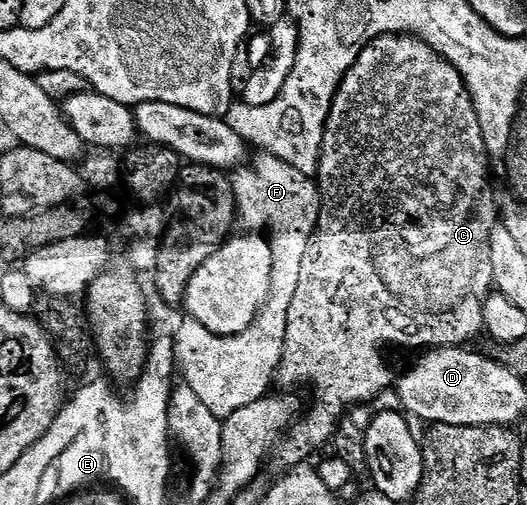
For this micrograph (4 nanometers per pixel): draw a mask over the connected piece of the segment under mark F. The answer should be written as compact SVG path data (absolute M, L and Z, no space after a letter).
M268 152L257 156L252 167L239 168L230 182L239 228L246 233L270 231L271 279L268 297L257 312L256 319L237 335L215 335L189 318L185 318L184 324L174 331L176 365L179 374L184 374L183 382L194 389L199 400L221 421L228 419L230 413L238 413L238 409L246 409L246 405L264 398L269 394L271 387L268 386L273 386L286 337L290 301L294 301L302 260L320 219L319 184L311 176L299 173L298 169Z

